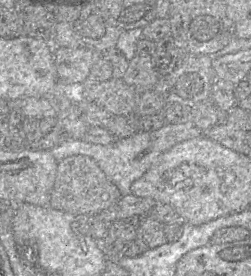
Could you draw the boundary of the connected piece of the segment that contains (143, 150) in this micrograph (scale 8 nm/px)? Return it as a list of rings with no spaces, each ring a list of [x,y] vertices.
[[[192,122],[165,123],[155,131],[138,131],[127,138],[116,138],[109,145],[93,144],[84,139],[68,138],[51,151],[59,163],[73,155],[84,155],[92,158],[103,171],[107,179],[120,191],[122,196],[131,194],[131,185],[153,165],[157,158],[174,145],[199,137],[203,134]]]

